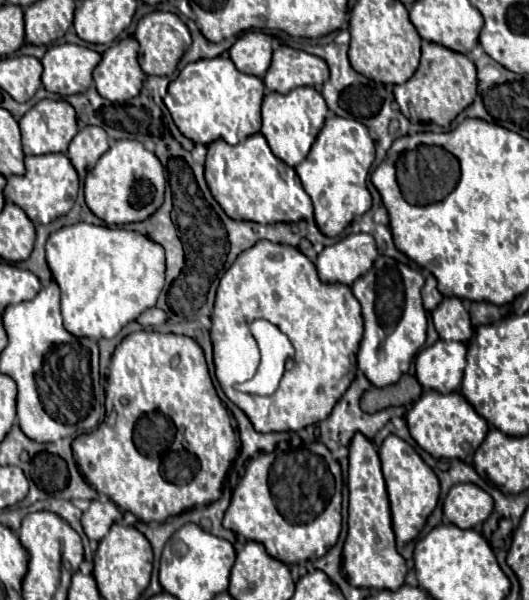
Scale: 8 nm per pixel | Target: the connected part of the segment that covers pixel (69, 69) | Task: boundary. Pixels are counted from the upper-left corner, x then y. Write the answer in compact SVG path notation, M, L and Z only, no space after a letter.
M51 45L41 59L41 81L47 91L57 93L61 97L83 93L91 85L91 73L99 59L101 55L97 51L81 45Z

